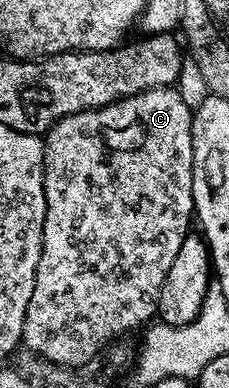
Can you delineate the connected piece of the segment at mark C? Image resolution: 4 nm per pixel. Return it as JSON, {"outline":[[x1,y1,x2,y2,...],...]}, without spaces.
{"outline":[[175,86,159,87,158,89,150,89,143,91,137,95,131,95,125,99,119,99,116,103,111,103,105,107,95,107,89,111,74,113,68,117,62,117,62,121,58,121,46,133,44,139,44,188,46,189,46,221,42,229,42,257,38,257,38,273,34,277,34,294,30,297,30,305,26,305,26,321,24,322,23,346,27,348,31,354,41,358,45,363,56,363,59,367,67,367,69,369,77,369,83,363,88,363,104,346,115,344,119,335,124,335,127,331,132,331,135,327,143,328,157,314,156,302,160,296,162,289,162,281,166,281,166,273,170,269,170,265,174,265,174,257,178,255,178,249,182,245,184,236,189,234,191,224,194,219,192,209,192,170,194,169,194,145,192,144,192,113,193,108,186,105,186,101,180,96,179,90]]}

